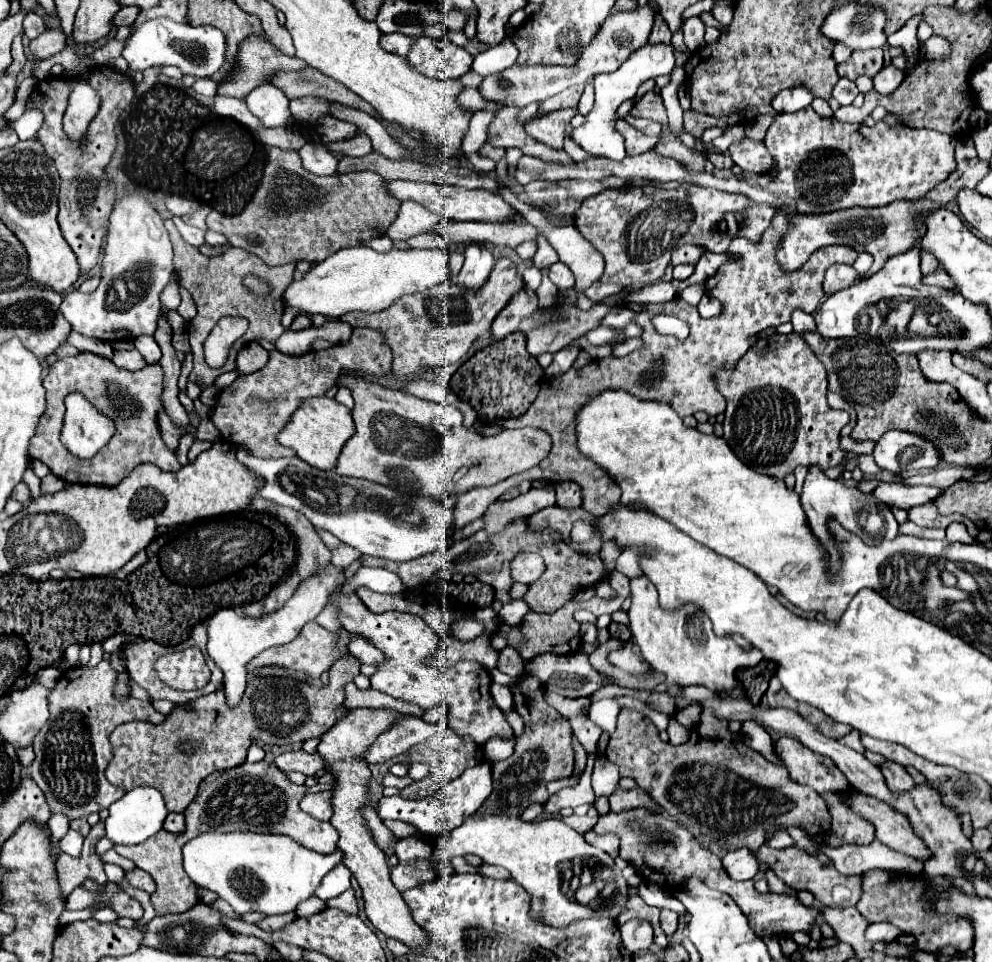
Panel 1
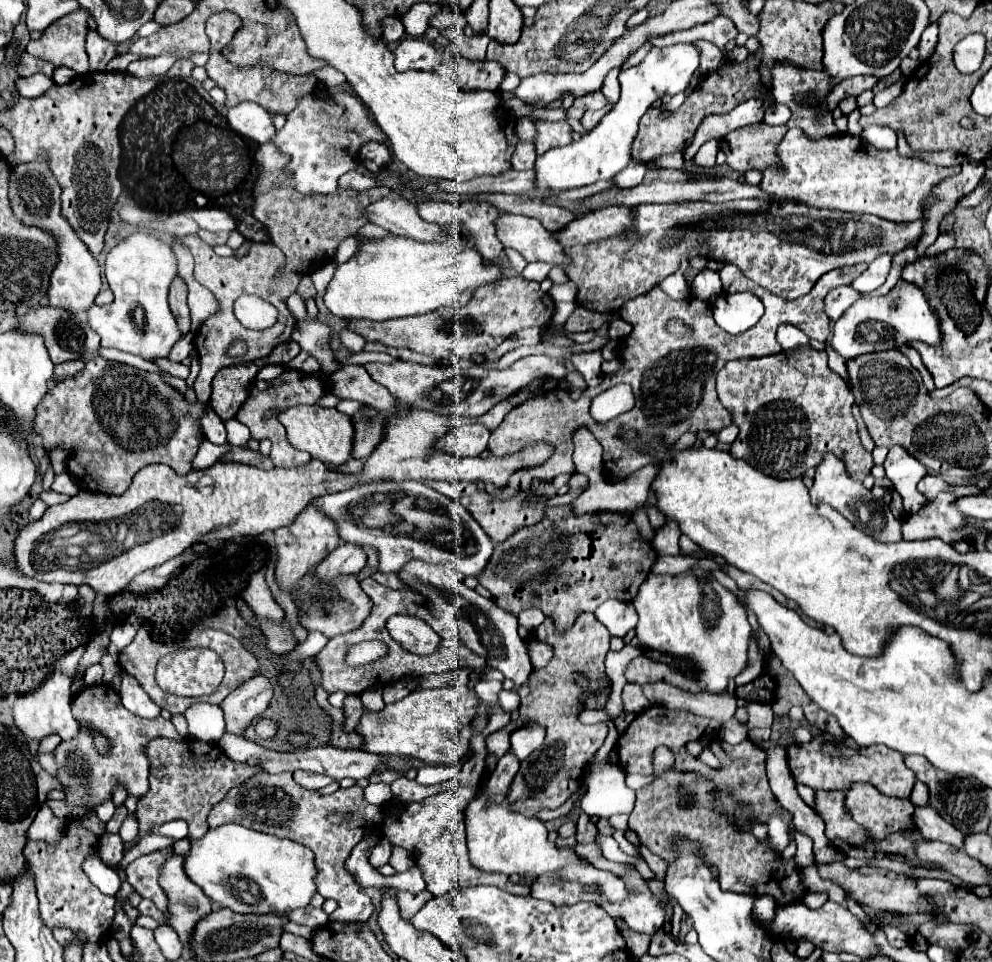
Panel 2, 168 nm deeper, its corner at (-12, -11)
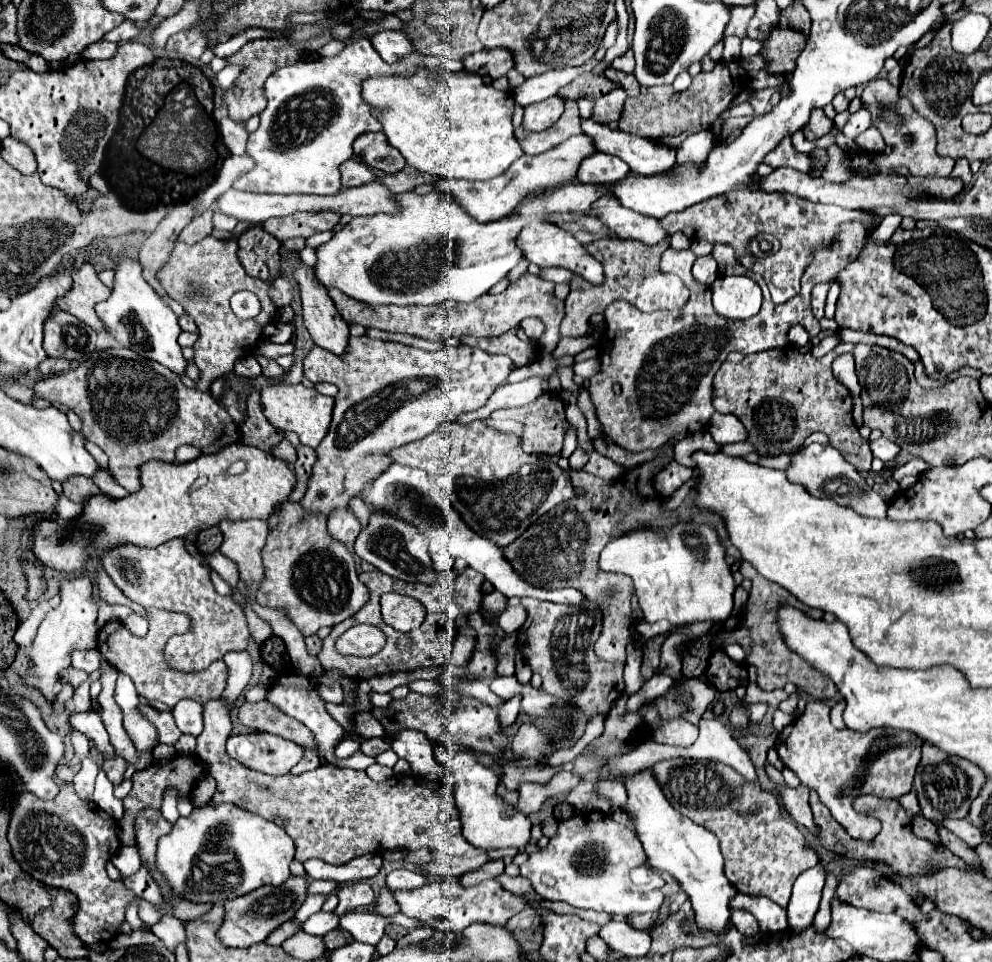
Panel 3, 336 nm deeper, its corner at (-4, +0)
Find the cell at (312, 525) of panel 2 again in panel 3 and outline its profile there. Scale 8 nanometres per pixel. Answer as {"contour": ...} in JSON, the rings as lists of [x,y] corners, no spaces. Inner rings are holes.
{"contour":[[[366,335],[350,337],[344,357],[336,357],[320,347],[312,347],[304,363],[306,377],[310,381],[328,381],[338,387],[338,405],[334,407],[330,431],[316,449],[318,461],[308,479],[308,489],[298,501],[308,513],[326,515],[340,507],[348,507],[350,499],[360,495],[372,483],[372,479],[376,479],[390,465],[390,459],[384,453],[410,441],[422,439],[436,431],[442,423],[456,421],[460,415],[484,407],[488,397],[500,385],[504,385],[508,375],[516,369],[512,367],[512,359],[508,359],[508,355],[492,355],[468,345],[444,347],[436,353],[428,353],[400,343],[374,341]]]}

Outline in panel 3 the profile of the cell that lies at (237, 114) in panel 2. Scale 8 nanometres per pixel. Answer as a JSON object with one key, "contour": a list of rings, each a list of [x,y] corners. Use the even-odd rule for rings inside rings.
{"contour":[[[230,115],[220,117],[220,133],[224,137],[224,143],[232,151],[232,155],[242,155],[246,153],[246,123],[244,121],[234,121]]]}

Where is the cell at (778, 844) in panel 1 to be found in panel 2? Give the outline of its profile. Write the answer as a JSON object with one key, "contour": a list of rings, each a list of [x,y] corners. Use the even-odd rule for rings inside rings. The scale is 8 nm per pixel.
{"contour":[[[796,832],[796,842],[798,842],[798,850],[796,850],[796,864],[798,868],[806,868],[810,864],[814,864],[814,850],[812,850],[812,840],[810,836]]]}

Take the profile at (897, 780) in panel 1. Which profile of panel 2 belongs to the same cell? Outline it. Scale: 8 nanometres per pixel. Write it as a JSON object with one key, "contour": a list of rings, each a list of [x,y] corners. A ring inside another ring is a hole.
{"contour":[[[930,806],[924,808],[916,808],[914,812],[914,822],[920,830],[920,834],[926,840],[938,840],[938,842],[946,842],[952,844],[956,848],[964,848],[964,834],[960,830],[956,830],[952,824],[944,822],[936,810],[932,810]]]}

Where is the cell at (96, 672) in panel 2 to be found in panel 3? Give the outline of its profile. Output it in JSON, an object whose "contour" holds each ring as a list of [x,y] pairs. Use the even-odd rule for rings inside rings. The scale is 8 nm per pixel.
{"contour":[[[82,649],[82,651],[74,651],[72,653],[72,667],[82,669],[86,673],[92,673],[100,667],[100,659],[102,655],[98,653],[98,649]]]}

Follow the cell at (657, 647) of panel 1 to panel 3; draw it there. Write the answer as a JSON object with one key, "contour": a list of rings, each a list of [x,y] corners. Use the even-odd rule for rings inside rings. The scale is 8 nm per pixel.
{"contour":[[[680,523],[670,531],[636,531],[614,539],[600,553],[600,569],[626,573],[634,579],[646,623],[666,619],[672,627],[694,625],[698,621],[720,625],[732,615],[736,585],[718,535],[708,525]]]}

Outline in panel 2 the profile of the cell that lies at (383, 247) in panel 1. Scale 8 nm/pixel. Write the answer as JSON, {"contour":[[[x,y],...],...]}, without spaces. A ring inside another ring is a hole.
{"contour":[[[350,236],[350,238],[344,238],[342,240],[342,244],[338,246],[338,250],[336,250],[336,262],[346,262],[346,260],[350,260],[352,258],[352,254],[356,252],[356,248],[358,248],[358,238],[354,238],[354,236]]]}

